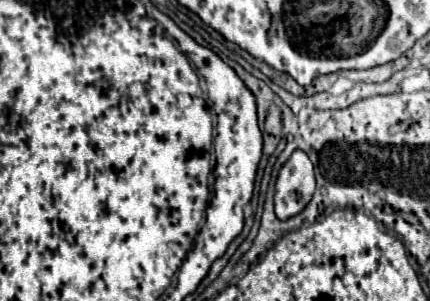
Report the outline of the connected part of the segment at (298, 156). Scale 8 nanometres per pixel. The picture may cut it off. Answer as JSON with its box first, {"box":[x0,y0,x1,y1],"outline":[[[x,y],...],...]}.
{"box":[274,149,316,219],"outline":[[[296,149],[278,173],[276,193],[274,193],[276,217],[290,219],[298,215],[312,199],[314,187],[316,179],[312,163],[304,151]]]}

